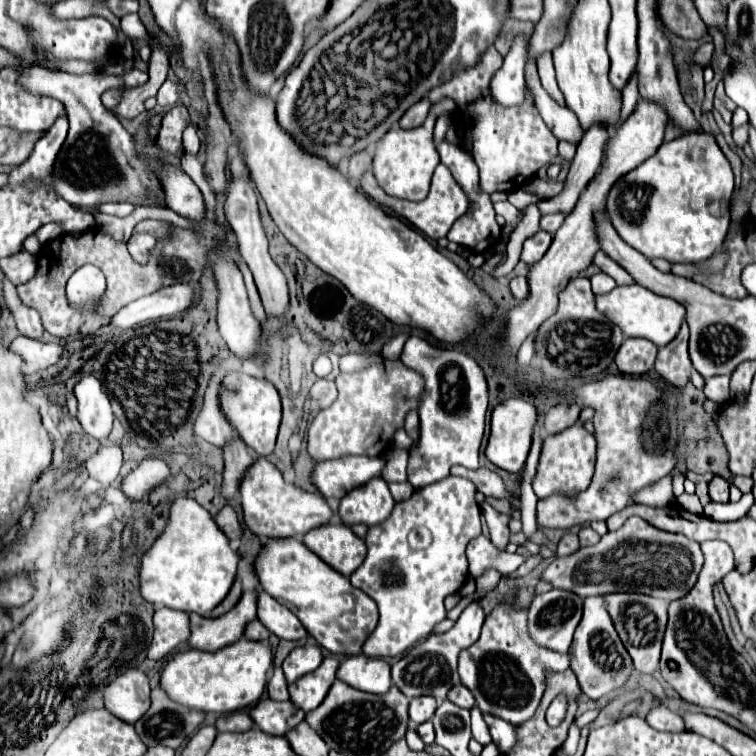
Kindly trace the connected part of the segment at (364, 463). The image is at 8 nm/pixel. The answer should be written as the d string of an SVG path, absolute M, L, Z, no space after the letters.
M345 456L315 464L311 480L325 498L341 500L353 488L359 488L373 478L383 478L383 468L383 458Z

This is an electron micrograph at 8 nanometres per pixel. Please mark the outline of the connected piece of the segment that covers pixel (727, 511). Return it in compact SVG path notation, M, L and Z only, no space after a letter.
M752 493L745 494L739 502L725 502L725 504L709 502L709 504L705 506L705 516L711 518L711 520L719 520L719 522L737 520L737 518L745 516L753 504L754 497Z

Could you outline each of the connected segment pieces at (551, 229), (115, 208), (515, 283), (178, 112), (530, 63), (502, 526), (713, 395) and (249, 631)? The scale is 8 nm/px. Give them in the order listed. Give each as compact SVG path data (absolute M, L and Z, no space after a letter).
M547 214L547 216L541 216L541 230L549 232L549 234L555 234L559 230L559 226L563 224L563 220L567 218L567 214Z
M101 204L97 206L99 212L105 212L105 214L111 214L111 216L119 216L119 218L125 218L129 214L133 214L135 206L133 204Z
M515 276L511 280L511 286L509 288L511 288L511 294L515 296L515 300L523 300L527 296L527 292L529 292L529 286L525 290L525 276Z
M177 104L169 110L161 122L159 130L159 146L165 152L177 152L181 148L181 134L189 122L189 112L183 104Z
M527 52L525 80L527 80L527 86L529 86L531 92L533 92L535 106L537 106L537 110L539 110L541 118L545 120L545 124L551 128L551 132L553 132L559 140L579 142L581 136L583 136L583 128L579 126L577 116L573 116L573 112L569 112L567 106L557 104L557 102L549 96L549 92L541 86L535 60L531 58L529 52Z
M487 502L481 504L481 512L483 512L485 520L487 520L487 526L489 526L489 532L491 532L491 542L497 548L505 550L505 546L509 542L509 526L507 526L509 524L509 518L497 514Z
M714 376L706 379L703 392L707 399L716 402L717 404L729 401L729 376Z
M257 620L249 622L247 628L245 628L245 638L247 640L257 640L257 642L269 644L269 636L271 636L271 632L261 622L257 622Z

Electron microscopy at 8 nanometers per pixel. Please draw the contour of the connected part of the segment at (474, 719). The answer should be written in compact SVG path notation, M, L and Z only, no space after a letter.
M475 706L471 710L471 728L473 728L473 738L481 744L481 746L487 746L491 742L491 736L489 736L489 728L483 720L483 714L479 712L479 708Z

